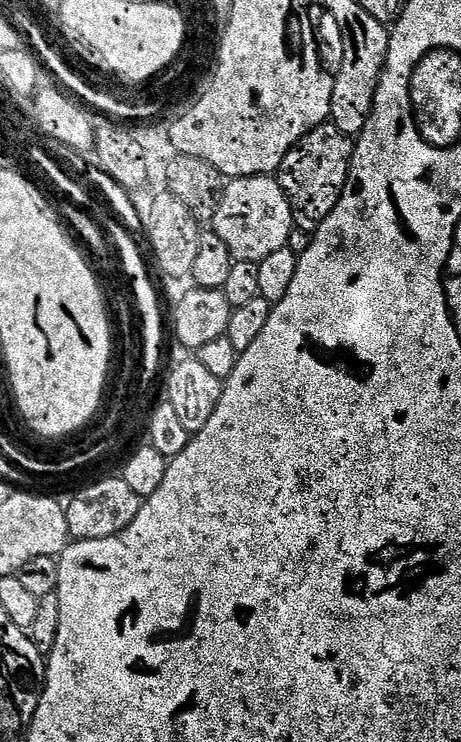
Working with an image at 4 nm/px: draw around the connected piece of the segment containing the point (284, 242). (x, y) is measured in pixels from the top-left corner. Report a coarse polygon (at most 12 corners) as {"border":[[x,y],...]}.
{"border":[[237,176],[210,217],[233,261],[289,247],[279,179]]}

